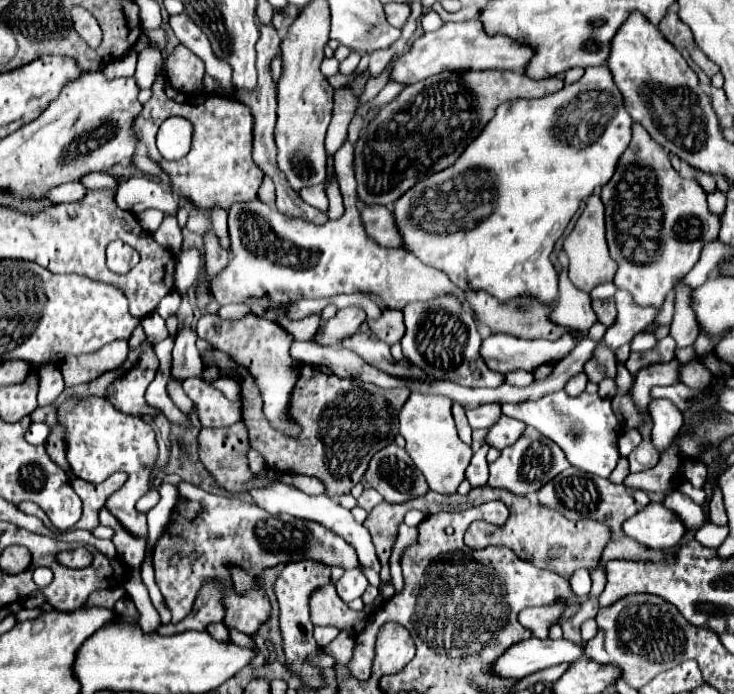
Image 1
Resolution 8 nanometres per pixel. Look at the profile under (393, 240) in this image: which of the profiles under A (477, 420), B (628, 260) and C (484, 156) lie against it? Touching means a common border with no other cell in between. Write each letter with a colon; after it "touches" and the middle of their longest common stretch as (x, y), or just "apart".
A: apart
B: apart
C: touches (398, 228)

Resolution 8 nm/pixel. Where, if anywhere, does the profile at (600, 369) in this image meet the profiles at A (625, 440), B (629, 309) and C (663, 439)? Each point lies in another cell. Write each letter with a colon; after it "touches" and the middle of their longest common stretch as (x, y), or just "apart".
A: apart
B: touches (608, 347)
C: apart

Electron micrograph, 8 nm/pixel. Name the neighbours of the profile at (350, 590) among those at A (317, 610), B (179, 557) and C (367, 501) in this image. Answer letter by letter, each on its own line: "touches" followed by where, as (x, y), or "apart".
A: touches (339, 595)
B: touches (359, 572)
C: apart

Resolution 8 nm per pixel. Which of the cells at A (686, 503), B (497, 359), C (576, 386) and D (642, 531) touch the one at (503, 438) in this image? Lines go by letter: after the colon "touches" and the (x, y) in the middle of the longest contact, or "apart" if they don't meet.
A: apart
B: apart
C: apart
D: apart

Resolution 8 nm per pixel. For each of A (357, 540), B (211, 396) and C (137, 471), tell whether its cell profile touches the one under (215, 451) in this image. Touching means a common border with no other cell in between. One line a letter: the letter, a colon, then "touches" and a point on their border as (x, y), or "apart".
A: touches (259, 486)
B: touches (222, 426)
C: apart

